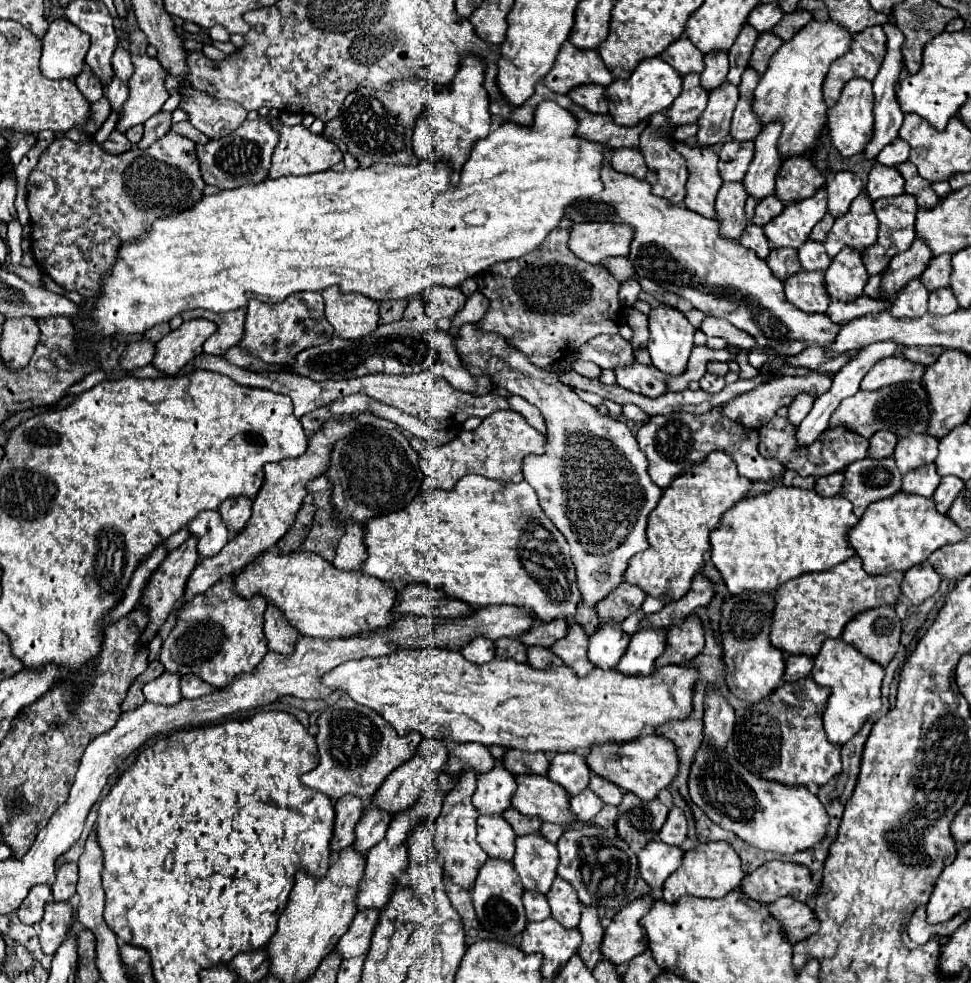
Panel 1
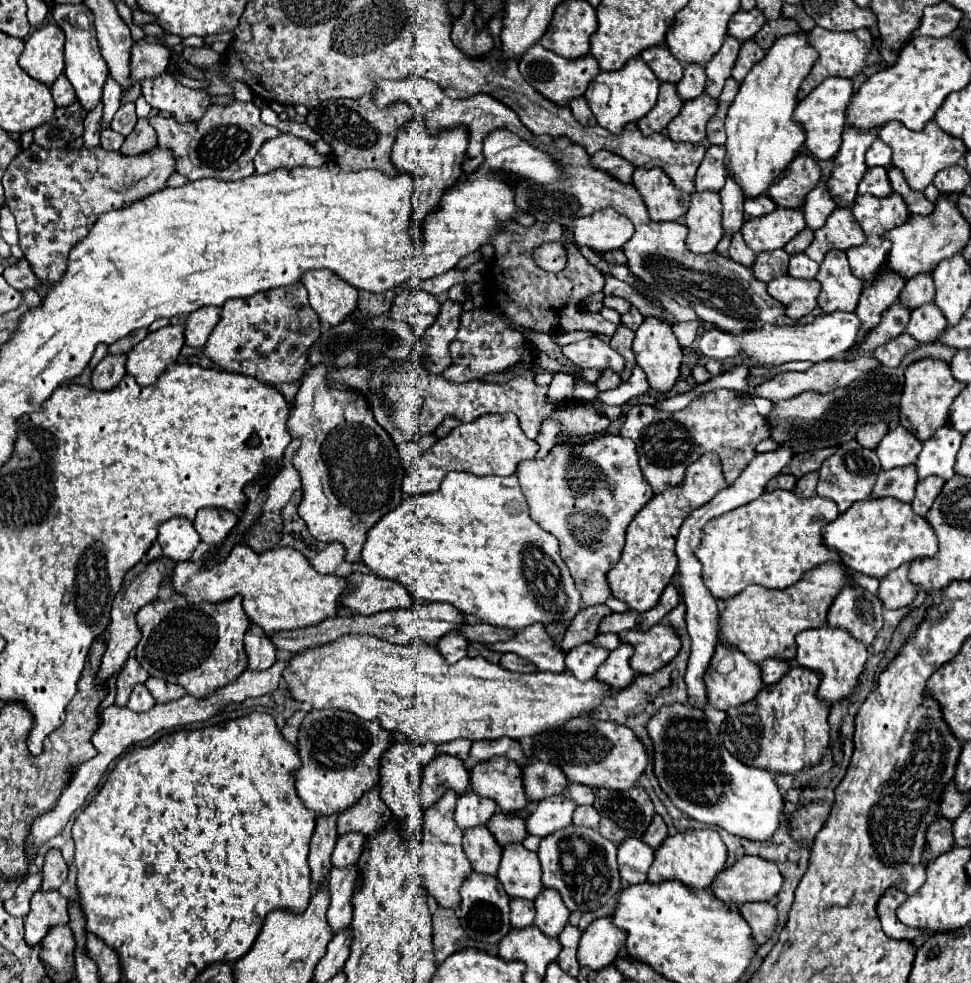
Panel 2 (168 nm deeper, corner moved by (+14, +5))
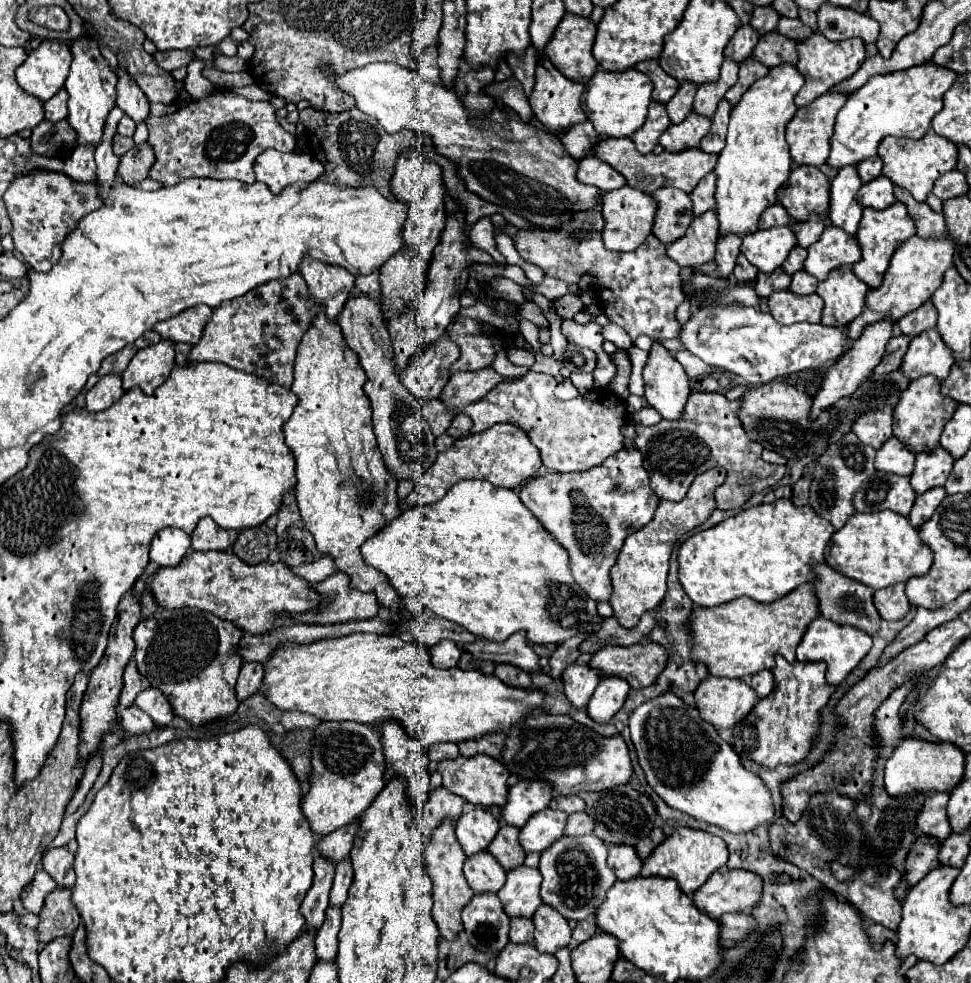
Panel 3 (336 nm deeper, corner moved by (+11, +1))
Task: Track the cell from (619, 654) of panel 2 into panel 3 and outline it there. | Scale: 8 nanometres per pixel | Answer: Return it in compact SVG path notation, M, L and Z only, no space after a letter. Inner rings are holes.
M602 676L596 692L590 698L590 704L586 708L588 716L594 722L606 724L614 718L614 714L624 706L624 700L630 692L628 682L624 682L618 676Z

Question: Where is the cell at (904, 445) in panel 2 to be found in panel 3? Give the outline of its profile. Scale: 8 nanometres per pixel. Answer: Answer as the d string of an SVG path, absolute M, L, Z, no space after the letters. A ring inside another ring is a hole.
M892 436L878 450L874 466L882 472L890 472L890 474L898 474L898 476L910 476L912 468L914 468L914 454L898 438Z

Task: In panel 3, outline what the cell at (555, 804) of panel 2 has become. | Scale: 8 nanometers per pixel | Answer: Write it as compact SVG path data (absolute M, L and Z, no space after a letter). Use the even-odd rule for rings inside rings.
M546 808L546 810L534 814L526 822L526 826L522 826L520 836L518 836L524 852L526 854L544 852L550 844L560 840L564 834L566 818L568 818L568 814L564 814L560 810L552 810L552 808Z

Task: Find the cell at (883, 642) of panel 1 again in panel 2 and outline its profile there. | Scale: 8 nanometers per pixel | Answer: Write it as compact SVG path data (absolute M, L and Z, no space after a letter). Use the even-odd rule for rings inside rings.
M861 586L843 588L829 608L827 624L849 630L855 640L869 646L883 626L883 604Z

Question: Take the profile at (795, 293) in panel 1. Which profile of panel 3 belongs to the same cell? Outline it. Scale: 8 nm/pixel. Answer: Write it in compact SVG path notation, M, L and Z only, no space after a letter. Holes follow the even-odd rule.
M790 290L774 292L768 298L768 310L780 324L796 324L796 322L812 322L818 324L822 316L822 298L818 294L796 296Z

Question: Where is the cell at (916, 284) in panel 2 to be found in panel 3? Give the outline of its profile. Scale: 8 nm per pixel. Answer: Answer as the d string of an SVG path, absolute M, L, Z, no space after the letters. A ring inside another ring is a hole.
M924 302L918 310L906 314L900 322L898 328L902 330L902 334L906 336L918 336L920 332L926 332L928 328L936 326L936 308L932 306L932 302Z

